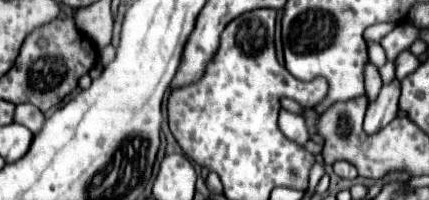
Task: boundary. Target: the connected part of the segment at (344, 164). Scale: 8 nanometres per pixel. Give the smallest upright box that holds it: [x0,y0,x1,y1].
[333,161,357,179]

